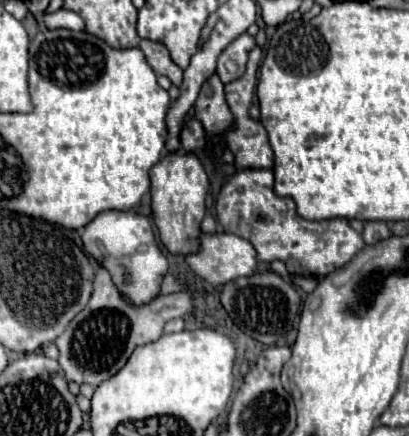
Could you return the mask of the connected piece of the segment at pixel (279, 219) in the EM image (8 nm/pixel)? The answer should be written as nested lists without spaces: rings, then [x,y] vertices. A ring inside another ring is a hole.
[[[247,168],[235,174],[217,196],[217,220],[225,232],[249,240],[255,246],[261,262],[281,260],[295,276],[323,278],[347,264],[365,246],[361,234],[355,232],[345,218],[319,222],[301,218],[291,198],[279,198],[273,194],[271,170]]]

